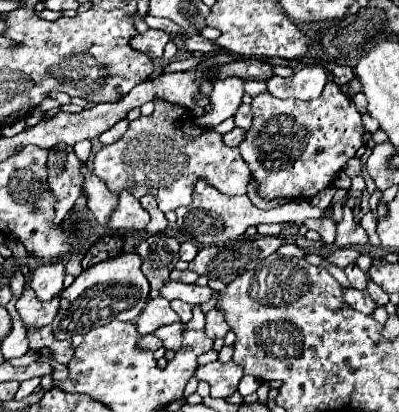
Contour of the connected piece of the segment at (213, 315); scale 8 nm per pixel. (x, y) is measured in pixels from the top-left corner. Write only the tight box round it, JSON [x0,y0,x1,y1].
[205,309,229,339]

